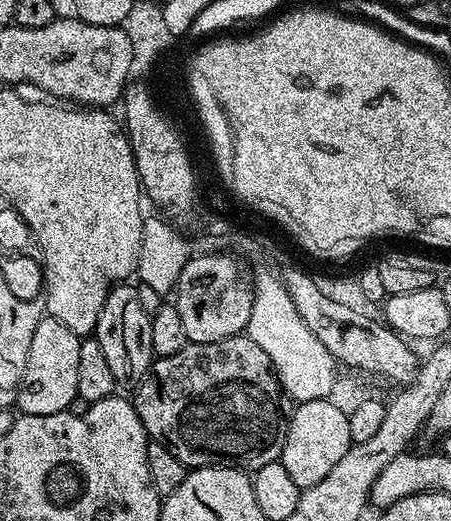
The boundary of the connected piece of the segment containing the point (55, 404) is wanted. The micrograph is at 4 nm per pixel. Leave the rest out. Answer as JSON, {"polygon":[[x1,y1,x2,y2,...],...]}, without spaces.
{"polygon":[[42,315,39,326,31,338,31,350,27,350,27,370,23,370,21,392,17,396,16,407,26,416,46,416,59,414,69,409,78,396,79,386,79,346,82,337,76,336,63,322,54,316]]}

